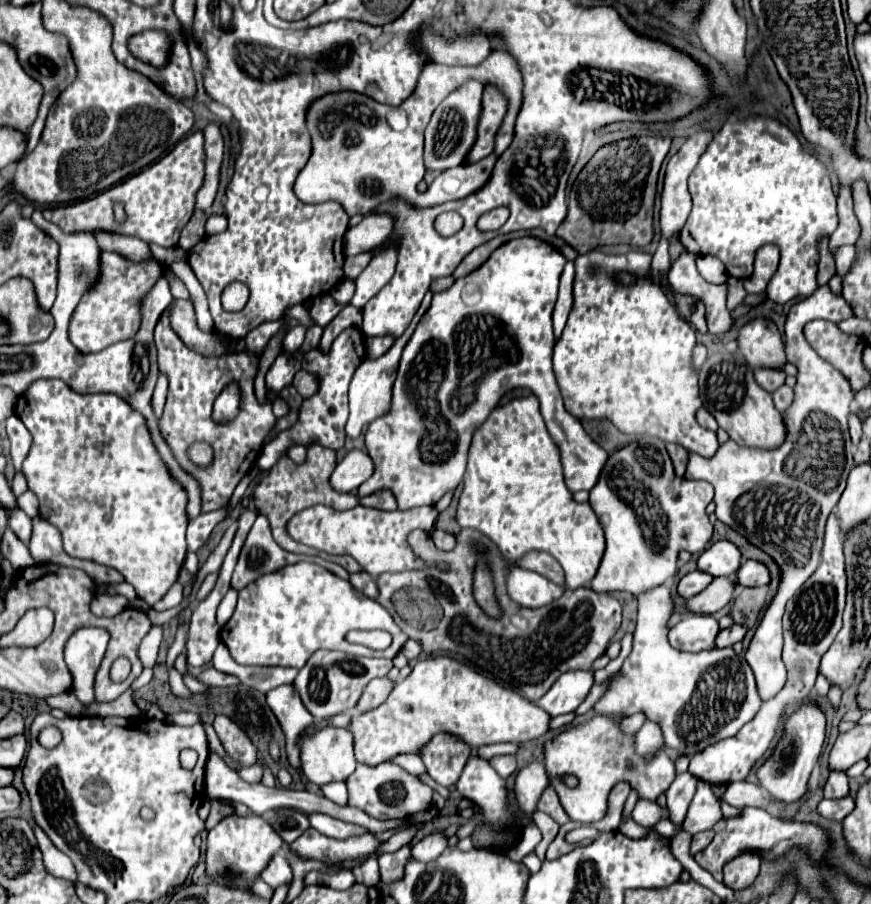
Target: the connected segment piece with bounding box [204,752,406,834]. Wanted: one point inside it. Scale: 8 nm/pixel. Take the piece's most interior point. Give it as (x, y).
(221, 782)

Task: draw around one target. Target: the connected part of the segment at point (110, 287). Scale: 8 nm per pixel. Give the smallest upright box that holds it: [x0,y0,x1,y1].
[68,250,163,354]

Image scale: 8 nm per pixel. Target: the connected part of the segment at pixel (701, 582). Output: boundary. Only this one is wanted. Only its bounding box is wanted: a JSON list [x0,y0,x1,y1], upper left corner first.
[678,570,712,598]

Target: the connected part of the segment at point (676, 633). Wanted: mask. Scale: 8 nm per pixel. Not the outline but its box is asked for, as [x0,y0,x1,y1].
[668,614,718,652]

